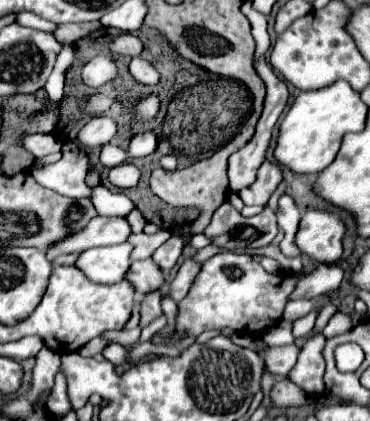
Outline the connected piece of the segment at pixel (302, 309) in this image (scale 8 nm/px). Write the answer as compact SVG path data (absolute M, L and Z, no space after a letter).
M323 295L317 296L310 300L290 301L286 304L282 320L277 323L277 329L281 331L292 331L292 323L310 313L318 306L326 306L330 303L329 299Z

